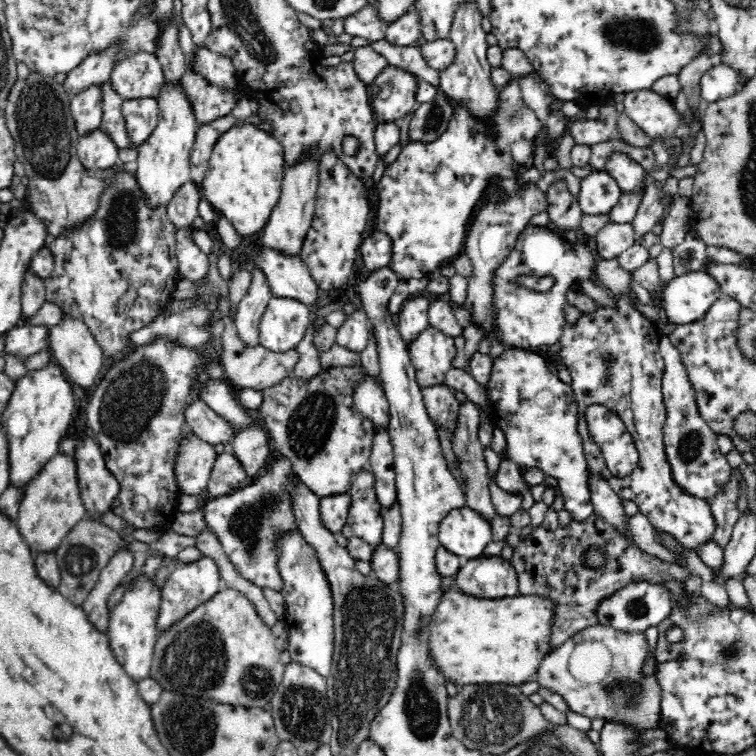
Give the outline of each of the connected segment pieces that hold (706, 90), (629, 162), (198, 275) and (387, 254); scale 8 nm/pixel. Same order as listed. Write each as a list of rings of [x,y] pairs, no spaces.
[[[718,62],[702,75],[699,83],[703,105],[720,100],[720,98],[734,96],[742,88],[738,84],[738,73]]]
[[[612,153],[606,161],[605,168],[615,179],[621,195],[626,193],[640,193],[643,196],[648,190],[648,171],[626,153]]]
[[[190,229],[176,231],[176,260],[178,280],[189,280],[195,283],[206,278],[210,265],[208,255],[192,241]]]
[[[375,229],[360,244],[360,254],[368,271],[388,267],[392,256],[392,241],[388,234]]]

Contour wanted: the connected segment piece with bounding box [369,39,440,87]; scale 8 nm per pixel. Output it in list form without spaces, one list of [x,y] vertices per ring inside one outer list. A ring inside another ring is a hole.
[[[387,40],[370,42],[371,48],[386,58],[389,65],[410,71],[417,79],[422,79],[434,86],[439,86],[440,71],[436,70],[422,57],[419,48],[408,46],[391,46]]]

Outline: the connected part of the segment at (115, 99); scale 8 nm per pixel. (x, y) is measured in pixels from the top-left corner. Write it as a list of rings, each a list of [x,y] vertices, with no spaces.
[[[110,80],[102,82],[98,87],[102,95],[100,130],[106,133],[119,148],[132,148],[132,141],[128,137],[126,121],[121,111],[124,99],[114,90]]]

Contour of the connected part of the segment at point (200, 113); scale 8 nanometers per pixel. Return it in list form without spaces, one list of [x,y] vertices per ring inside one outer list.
[[[190,69],[182,75],[180,85],[194,111],[196,130],[213,120],[228,115],[236,104],[235,93],[245,94],[244,88],[240,85],[234,90],[222,91],[220,87],[208,83],[204,77],[196,75]]]

